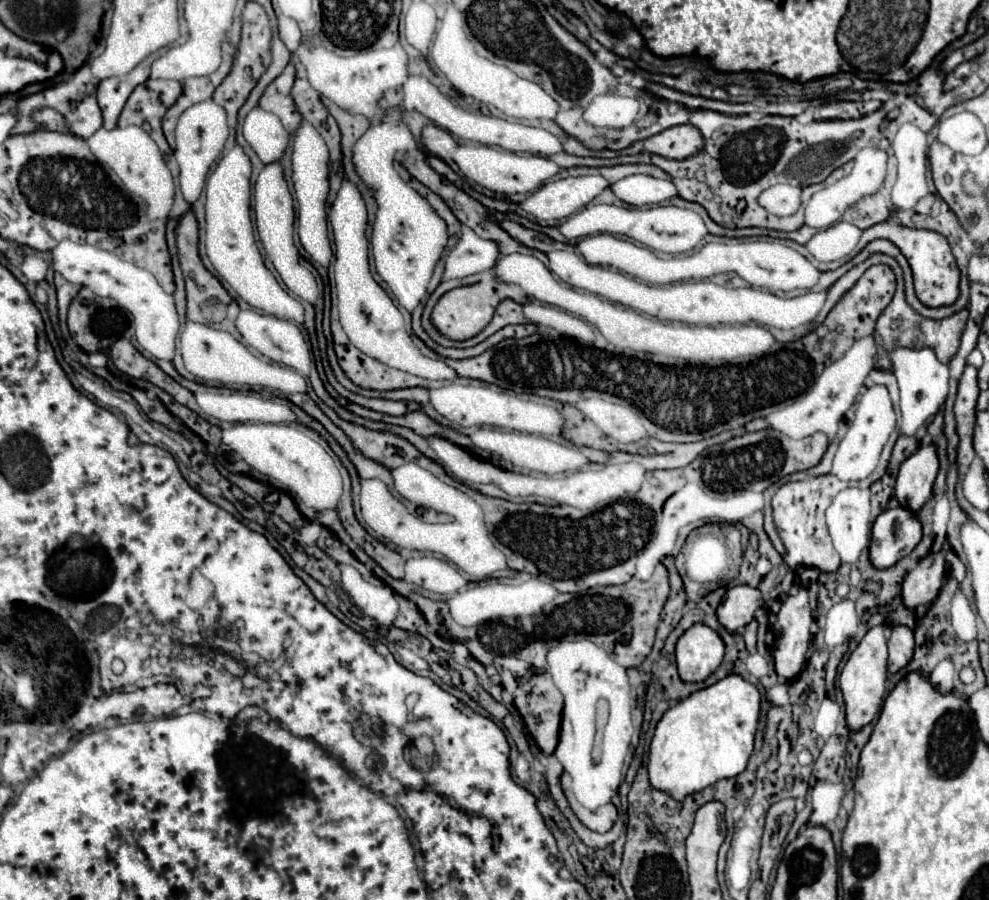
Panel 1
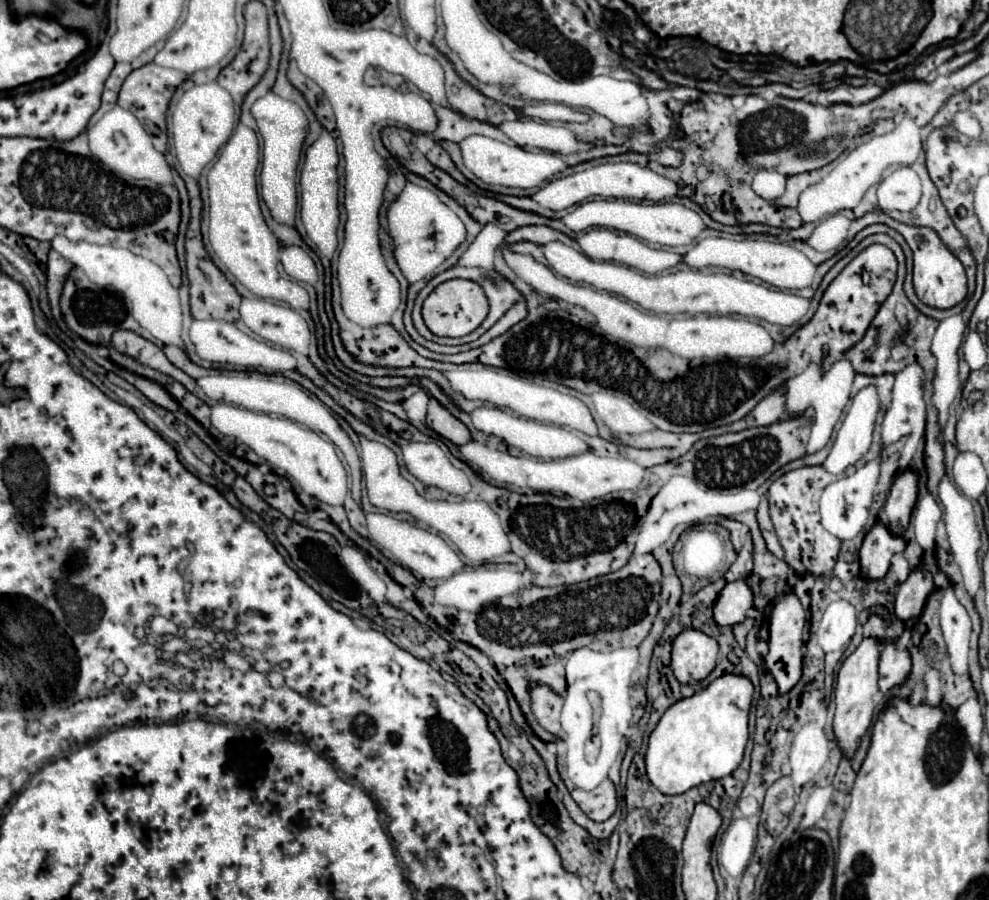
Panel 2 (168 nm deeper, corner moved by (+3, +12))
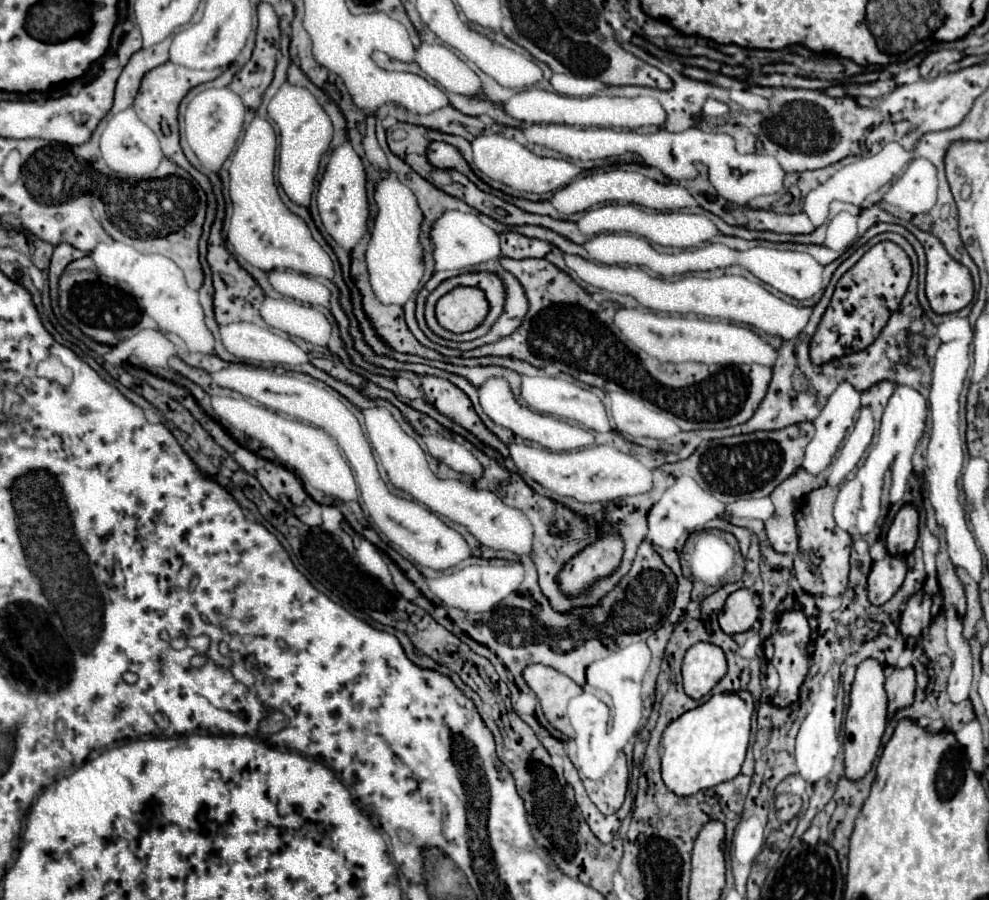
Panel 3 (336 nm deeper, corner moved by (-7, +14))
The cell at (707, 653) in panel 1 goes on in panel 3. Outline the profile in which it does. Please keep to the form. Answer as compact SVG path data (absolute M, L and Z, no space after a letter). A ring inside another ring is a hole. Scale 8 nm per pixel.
M698 642L688 648L682 662L684 690L690 698L702 698L726 674L726 654L720 646Z

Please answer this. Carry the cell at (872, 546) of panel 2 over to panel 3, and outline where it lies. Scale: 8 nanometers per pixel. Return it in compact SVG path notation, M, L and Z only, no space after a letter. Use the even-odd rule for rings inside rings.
M890 554L882 560L876 560L872 564L870 576L868 576L868 598L872 604L884 604L888 602L898 586L902 586L906 576L906 558L902 554Z

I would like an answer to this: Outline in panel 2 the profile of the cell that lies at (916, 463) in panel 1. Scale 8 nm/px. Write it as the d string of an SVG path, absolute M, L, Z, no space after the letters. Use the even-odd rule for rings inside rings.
M904 470L894 478L894 484L886 498L886 514L888 514L888 530L896 536L902 536L908 528L910 514L918 494L918 478L912 470Z

